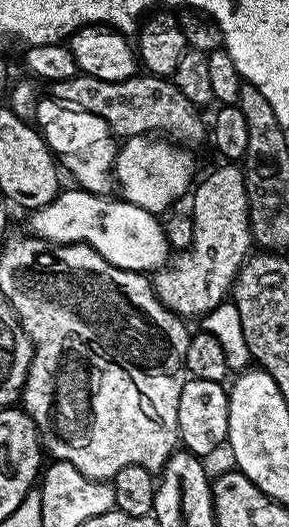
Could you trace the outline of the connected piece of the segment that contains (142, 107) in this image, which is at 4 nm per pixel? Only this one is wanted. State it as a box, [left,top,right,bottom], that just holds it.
[48,73,208,145]

